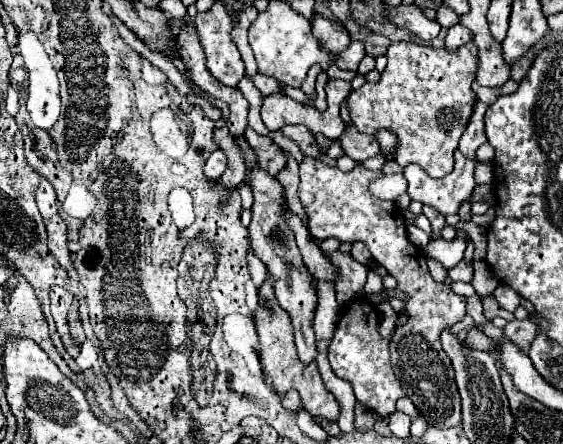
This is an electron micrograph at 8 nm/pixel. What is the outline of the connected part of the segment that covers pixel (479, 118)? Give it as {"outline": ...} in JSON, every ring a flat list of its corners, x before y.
{"outline":[[475,101,475,107,473,107,473,115,469,119,469,125,459,141,459,149,469,155,469,157,475,157,475,151,479,145,483,145,487,141,485,137,485,111,487,111,489,105,485,105,483,101]]}

